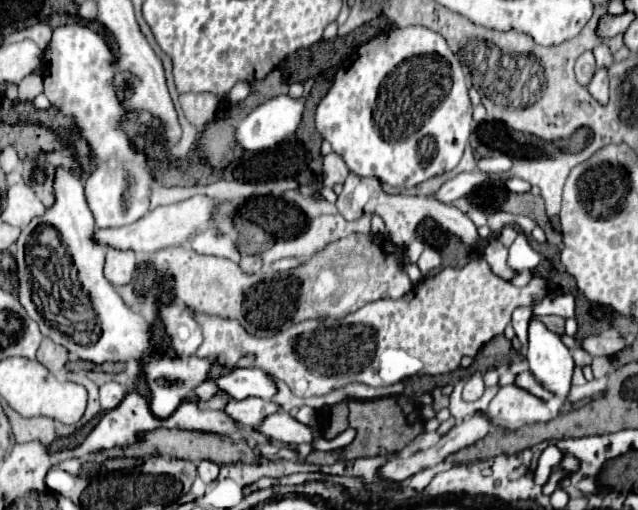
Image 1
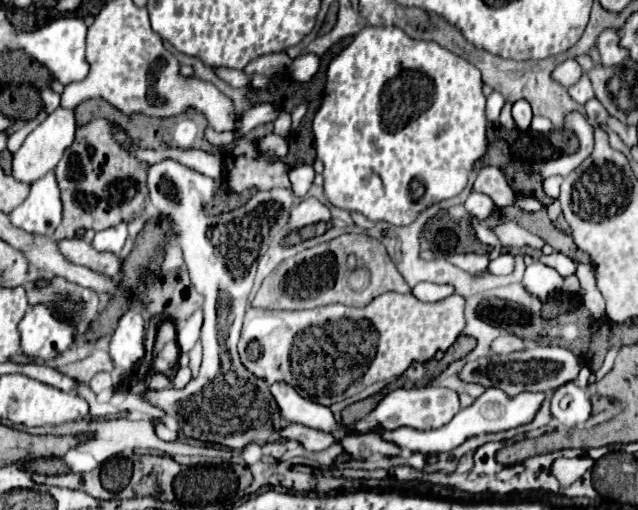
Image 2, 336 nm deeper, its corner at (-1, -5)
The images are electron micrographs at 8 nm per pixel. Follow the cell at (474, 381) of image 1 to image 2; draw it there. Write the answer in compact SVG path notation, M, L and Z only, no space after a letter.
M420 387L420 389L394 389L390 391L380 403L378 407L364 419L360 419L354 427L358 429L358 433L370 433L376 427L384 427L384 429L396 429L396 427L412 427L412 429L438 429L442 425L446 425L456 413L460 411L460 403L458 403L458 395L452 389L444 389L444 387Z

